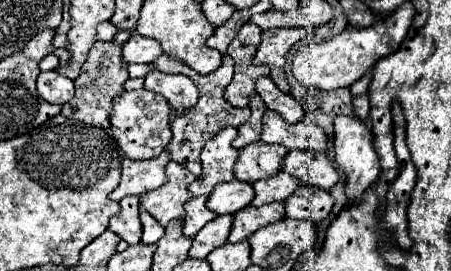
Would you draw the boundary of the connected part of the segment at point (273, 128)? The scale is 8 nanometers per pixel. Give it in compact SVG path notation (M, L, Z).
M269 109L263 115L261 141L285 145L287 149L309 149L317 153L323 153L327 149L327 137L315 121L303 117L299 123L289 125Z

